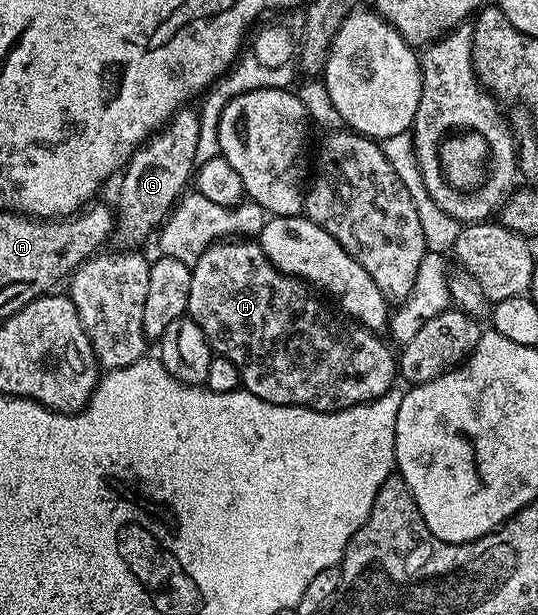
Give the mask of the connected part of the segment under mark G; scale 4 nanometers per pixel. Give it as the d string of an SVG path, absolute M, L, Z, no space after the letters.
M181 109L173 115L171 121L166 124L164 127L161 127L143 147L140 147L139 150L132 155L132 158L129 160L126 170L123 172L124 180L120 183L120 200L117 203L114 203L114 214L116 216L116 225L114 228L114 243L117 243L115 246L120 249L140 249L143 248L143 243L147 241L148 238L153 235L154 232L168 219L169 215L173 212L173 208L176 207L177 203L180 202L182 196L185 194L186 188L184 186L189 186L190 180L193 178L194 172L197 170L198 164L196 162L195 153L198 148L198 133L199 133L199 121L200 116L195 110L188 111L192 109Z

